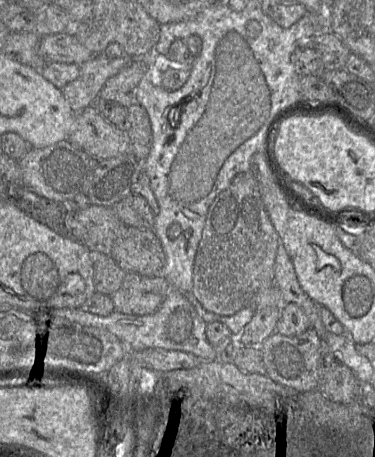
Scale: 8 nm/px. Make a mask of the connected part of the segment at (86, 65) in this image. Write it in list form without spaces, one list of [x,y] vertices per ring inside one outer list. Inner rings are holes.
[[[125,54],[118,58],[94,55],[93,58],[79,65],[78,78],[61,89],[72,110],[78,113],[92,105],[106,81],[128,66],[133,59]]]

